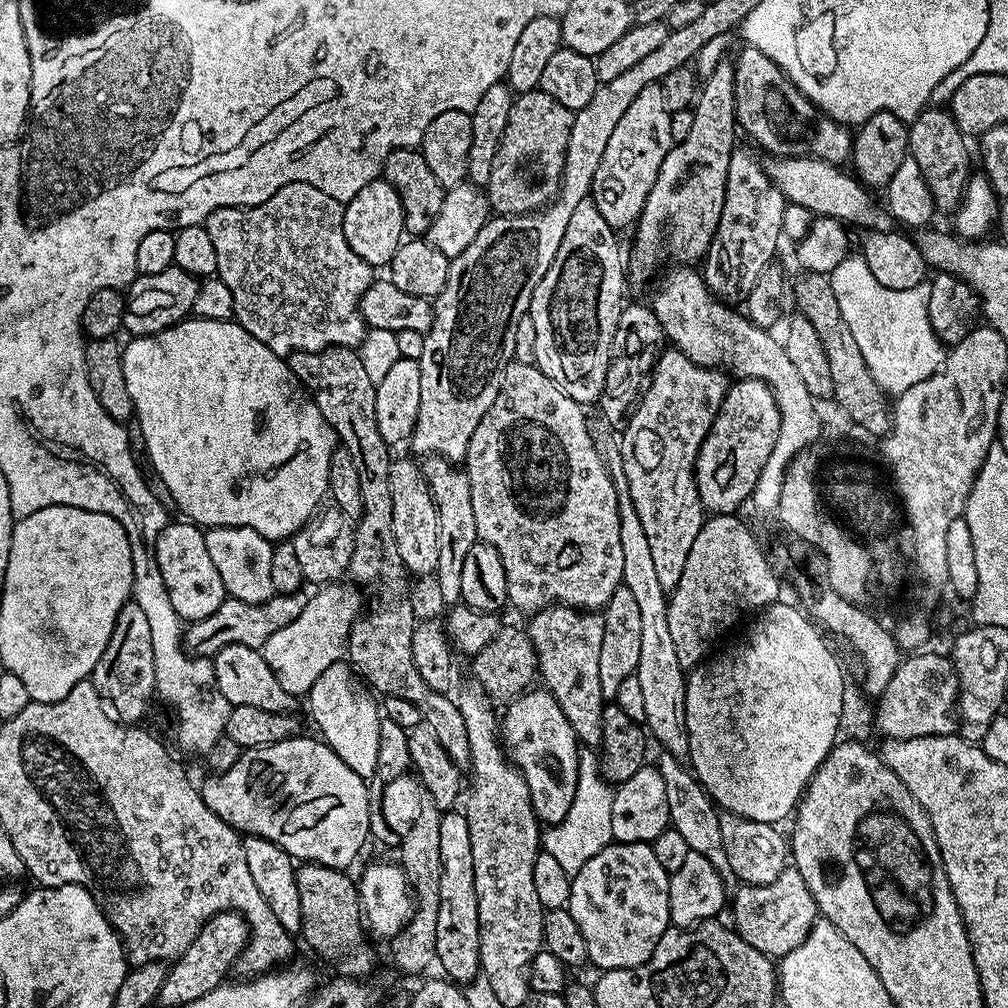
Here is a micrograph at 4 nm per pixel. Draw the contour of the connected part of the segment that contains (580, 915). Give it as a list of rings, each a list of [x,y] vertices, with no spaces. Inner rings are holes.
[[[615,842],[610,843],[610,845],[603,850],[601,850],[600,853],[595,854],[594,858],[590,858],[588,862],[580,870],[576,872],[575,875],[572,876],[572,889],[570,890],[570,898],[568,899],[568,913],[571,914],[571,916],[574,918],[574,922],[578,922],[578,930],[582,930],[582,938],[586,938],[586,950],[588,951],[588,958],[589,961],[594,965],[597,964],[597,969],[600,970],[607,970],[609,968],[637,968],[638,966],[642,966],[646,961],[648,961],[649,958],[652,957],[654,954],[654,950],[658,946],[658,938],[662,938],[662,934],[664,931],[667,930],[670,926],[670,921],[672,918],[672,915],[670,914],[670,894],[668,893],[668,882],[670,879],[670,873],[666,870],[662,870],[662,866],[660,863],[658,863],[658,858],[654,858],[654,850],[652,849],[651,843],[646,844],[617,844]]]

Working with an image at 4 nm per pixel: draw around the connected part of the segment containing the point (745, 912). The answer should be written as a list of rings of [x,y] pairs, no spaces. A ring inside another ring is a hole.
[[[795,866],[785,867],[784,872],[774,878],[774,882],[740,884],[736,890],[730,896],[731,923],[736,935],[750,942],[754,950],[762,950],[768,956],[779,958],[806,942],[810,930],[817,922],[818,913],[810,894],[810,886],[806,886],[806,878],[798,874]]]

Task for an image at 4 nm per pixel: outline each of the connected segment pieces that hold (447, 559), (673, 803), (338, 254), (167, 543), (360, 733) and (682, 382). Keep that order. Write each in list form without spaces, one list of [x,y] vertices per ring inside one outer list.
[[[429,456],[422,464],[424,476],[432,487],[432,497],[438,510],[438,566],[434,573],[436,588],[448,606],[461,603],[462,569],[466,554],[478,542],[474,526],[474,505],[470,499],[470,478],[463,467],[440,456]]]
[[[667,754],[661,755],[658,770],[664,779],[666,794],[668,795],[668,819],[671,827],[686,838],[691,851],[702,854],[702,858],[710,858],[710,862],[720,872],[725,885],[732,886],[737,883],[734,870],[730,870],[730,862],[726,858],[726,850],[722,846],[721,813],[717,805],[712,803],[712,797],[700,785],[695,775],[679,759]]]
[[[294,182],[282,186],[278,194],[266,198],[266,202],[255,204],[253,208],[215,208],[206,219],[203,226],[214,241],[214,251],[218,254],[218,266],[216,275],[226,282],[226,287],[230,289],[230,295],[234,297],[234,319],[258,342],[270,346],[274,354],[287,357],[292,352],[321,352],[327,348],[354,348],[359,349],[366,335],[366,325],[360,313],[360,299],[362,294],[372,285],[374,279],[373,265],[368,264],[354,250],[350,250],[350,242],[346,242],[346,234],[342,230],[344,221],[344,205],[338,203],[330,194],[322,194],[318,186],[310,186],[306,182]]]
[[[170,522],[162,530],[162,534],[158,534],[156,557],[158,570],[162,570],[162,582],[166,582],[166,594],[170,594],[174,610],[181,621],[191,622],[214,614],[214,610],[222,606],[226,593],[222,578],[218,578],[218,569],[214,567],[214,561],[206,551],[204,532],[191,522],[183,523]]]
[[[347,662],[332,663],[315,679],[314,686],[306,694],[310,712],[318,726],[323,741],[365,780],[371,781],[378,766],[378,742],[380,741],[380,721],[382,719],[378,700],[367,684],[356,675]]]
[[[669,347],[661,351],[656,360],[648,389],[642,398],[642,406],[622,429],[618,440],[630,498],[633,499],[639,521],[646,532],[646,539],[650,542],[651,559],[654,561],[659,585],[667,590],[676,588],[678,581],[682,579],[690,546],[694,546],[694,538],[698,538],[698,530],[702,530],[706,519],[706,509],[700,501],[696,485],[696,459],[729,387],[729,377],[721,369],[698,366],[677,348]]]

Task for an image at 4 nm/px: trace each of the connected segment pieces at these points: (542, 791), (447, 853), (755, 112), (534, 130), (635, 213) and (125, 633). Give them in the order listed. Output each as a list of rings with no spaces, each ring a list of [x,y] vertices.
[[[529,690],[524,695],[513,700],[502,712],[502,743],[507,751],[509,760],[520,769],[520,773],[526,778],[526,786],[530,790],[530,802],[536,811],[536,819],[541,825],[553,826],[563,822],[566,814],[569,814],[571,803],[576,797],[576,788],[579,786],[579,764],[581,745],[576,739],[576,734],[566,714],[562,712],[562,706],[551,692],[547,690]]]
[[[448,810],[440,817],[439,848],[442,849],[442,878],[438,902],[438,942],[436,959],[447,979],[467,986],[481,975],[478,946],[478,890],[474,890],[474,857],[470,851],[467,815]]]
[[[747,46],[734,56],[734,94],[736,95],[736,123],[748,131],[752,140],[757,140],[773,157],[793,155],[794,150],[806,149],[807,155],[815,156],[840,166],[852,155],[853,133],[837,120],[831,120],[820,109],[815,108],[786,78],[786,74],[762,50]]]
[[[539,90],[521,92],[513,99],[510,122],[506,122],[506,134],[502,134],[502,142],[494,154],[494,170],[490,170],[490,182],[486,186],[493,213],[501,216],[527,216],[539,213],[556,199],[564,178],[573,115],[573,109],[562,106],[562,102]]]
[[[651,84],[639,92],[634,102],[630,102],[618,126],[614,126],[614,135],[602,153],[602,162],[598,166],[598,174],[594,174],[592,179],[590,193],[594,206],[598,206],[598,214],[602,214],[614,230],[631,229],[640,219],[650,186],[654,186],[654,178],[658,178],[658,170],[662,170],[662,162],[666,162],[666,154],[673,146],[671,117],[660,85]]]
[[[135,602],[126,603],[122,610],[118,610],[110,642],[106,642],[106,650],[102,650],[102,658],[98,658],[90,679],[100,697],[106,701],[107,707],[123,723],[136,726],[143,721],[140,719],[147,714],[152,696],[154,700],[157,695],[156,675],[150,625],[145,612]]]

